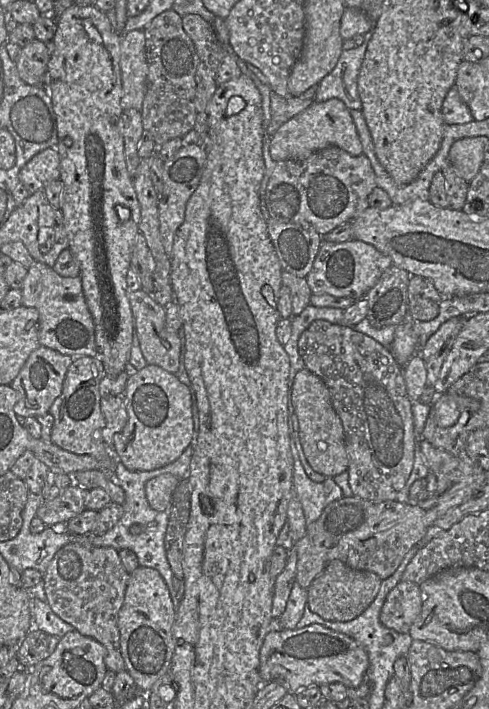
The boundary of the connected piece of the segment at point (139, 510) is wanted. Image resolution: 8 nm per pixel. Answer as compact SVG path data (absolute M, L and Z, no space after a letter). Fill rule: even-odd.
M193 432L193 434L194 440L191 441L182 455L176 461L162 468L151 471L130 471L123 465L121 461L116 462L114 465L114 475L112 476L116 480L117 484L123 489L125 494L125 500L122 504L124 509L122 517L113 528L108 530L103 535L94 535L90 533L87 536L78 536L75 540L73 540L78 542L89 542L90 545L95 547L111 547L117 551L121 549L133 551L137 556L140 566L153 568L160 573L168 587L175 611L177 611L179 607L179 600L176 598L176 591L172 585L174 575L167 560L164 544L172 504L170 503L163 512L158 512L152 509L146 498L145 484L148 480L166 473L172 474L180 480L182 478L187 478L191 457L198 441L199 432ZM134 524L141 526L141 532L137 535L133 535L129 532L130 527Z

